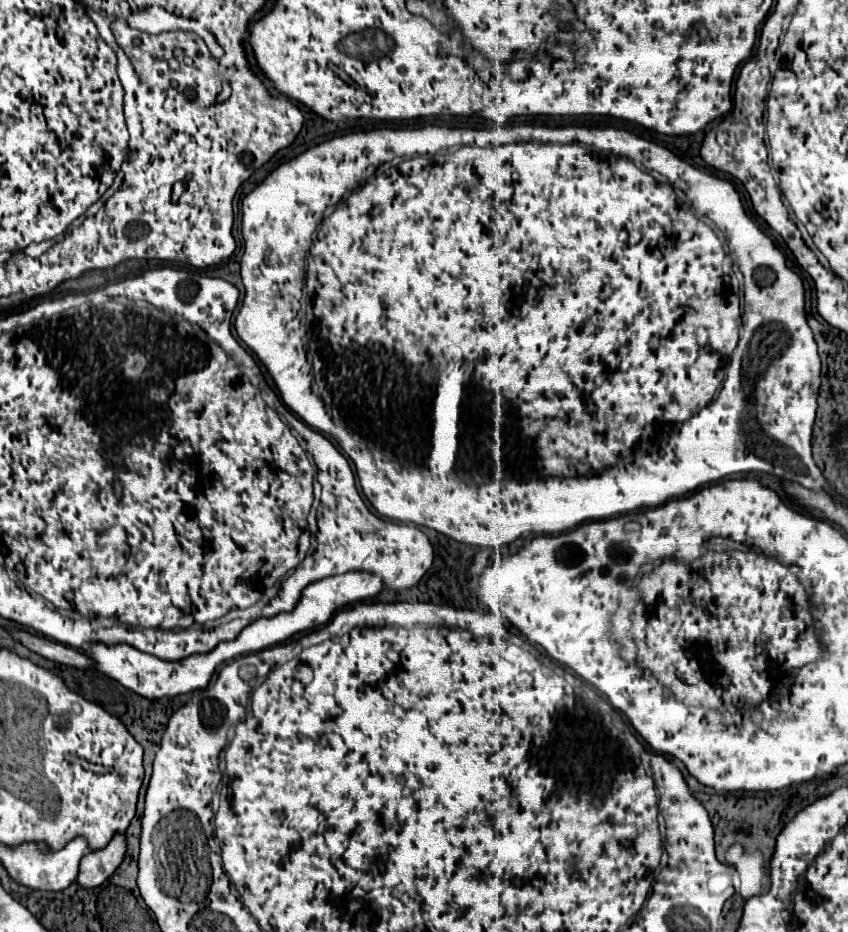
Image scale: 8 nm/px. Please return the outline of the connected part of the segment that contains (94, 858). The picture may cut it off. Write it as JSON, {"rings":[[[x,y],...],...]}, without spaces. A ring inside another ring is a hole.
{"rings":[[[118,834],[108,842],[106,848],[98,852],[90,852],[82,858],[78,876],[76,876],[76,884],[86,890],[100,886],[122,864],[124,854],[126,854],[126,838]]]}

